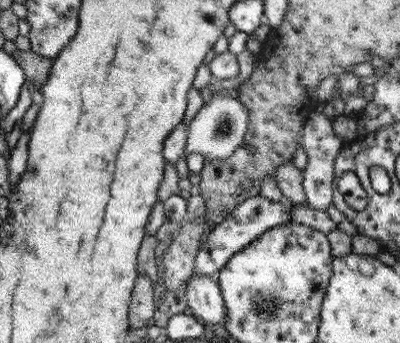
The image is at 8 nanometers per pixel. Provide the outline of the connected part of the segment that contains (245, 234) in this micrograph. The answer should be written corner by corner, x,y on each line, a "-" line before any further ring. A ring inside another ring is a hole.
262,196
251,197
239,203
226,220
222,220
214,226
214,229
208,234
206,242
199,248
193,275
211,276
213,273
220,272
234,253
252,243
262,232
280,224
292,223
291,205
292,202
285,205
279,201
270,201

